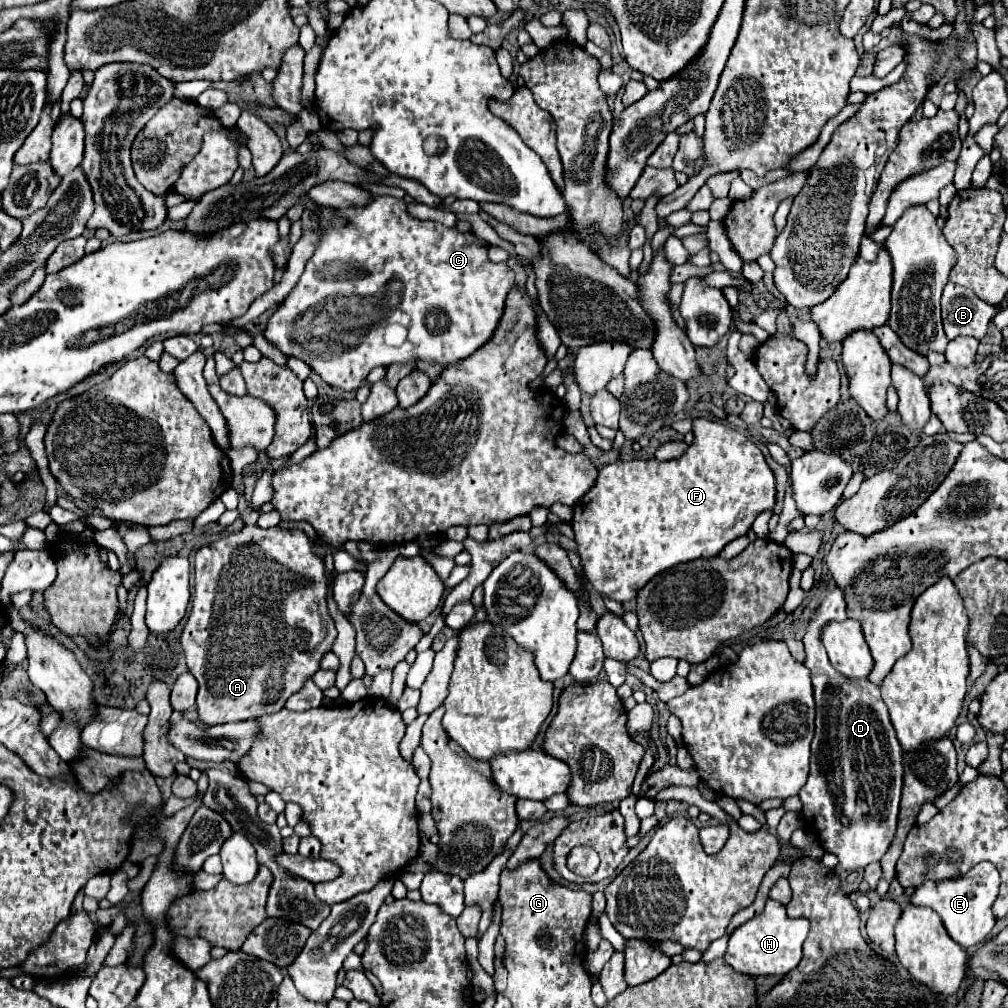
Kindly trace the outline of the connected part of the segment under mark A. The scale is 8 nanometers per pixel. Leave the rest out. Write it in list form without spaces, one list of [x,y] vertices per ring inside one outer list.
[[[243,525],[239,531],[229,533],[225,537],[221,537],[215,543],[209,543],[201,549],[197,549],[195,553],[195,587],[193,587],[193,607],[191,607],[191,615],[181,631],[181,649],[185,653],[185,661],[189,671],[193,673],[193,677],[199,683],[199,693],[197,693],[197,711],[199,711],[199,719],[207,725],[219,725],[219,723],[229,723],[229,721],[247,721],[247,719],[255,719],[263,713],[275,713],[279,711],[285,701],[297,693],[303,683],[313,677],[321,667],[321,659],[327,651],[331,651],[331,645],[335,641],[335,633],[329,633],[327,623],[323,621],[321,613],[319,613],[319,583],[317,581],[325,581],[325,605],[327,605],[327,595],[329,595],[329,587],[331,587],[331,579],[325,575],[325,563],[323,559],[315,553],[311,539],[305,535],[303,529],[283,529],[283,527],[269,527],[263,529],[259,525]]]

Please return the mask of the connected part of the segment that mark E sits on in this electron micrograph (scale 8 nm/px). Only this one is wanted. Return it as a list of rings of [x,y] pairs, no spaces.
[[[981,861],[967,875],[963,875],[959,879],[949,879],[949,881],[941,881],[941,883],[925,881],[923,885],[919,885],[915,889],[915,893],[911,897],[911,905],[931,907],[941,917],[949,937],[955,943],[959,943],[961,947],[969,949],[969,947],[985,941],[989,931],[995,925],[991,905],[993,905],[997,893],[999,893],[999,873],[991,863]]]

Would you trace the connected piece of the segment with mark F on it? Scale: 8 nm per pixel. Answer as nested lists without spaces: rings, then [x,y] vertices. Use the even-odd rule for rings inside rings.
[[[693,419],[693,433],[695,433],[695,441],[689,445],[689,449],[673,461],[657,461],[657,459],[633,459],[633,461],[617,461],[617,463],[609,463],[605,467],[601,467],[599,477],[595,481],[595,485],[575,503],[573,507],[573,521],[571,527],[575,531],[575,543],[577,543],[577,553],[581,557],[581,565],[583,565],[583,573],[585,579],[593,585],[593,589],[601,595],[601,597],[609,597],[617,603],[627,603],[631,599],[637,597],[637,591],[643,589],[643,585],[647,585],[657,573],[663,573],[679,563],[689,563],[693,559],[709,559],[719,555],[719,551],[733,539],[745,535],[749,531],[749,527],[753,525],[755,517],[765,511],[765,509],[773,509],[775,505],[775,477],[773,471],[769,469],[761,449],[743,433],[733,431],[729,427],[725,427],[723,423],[715,423],[709,419]]]

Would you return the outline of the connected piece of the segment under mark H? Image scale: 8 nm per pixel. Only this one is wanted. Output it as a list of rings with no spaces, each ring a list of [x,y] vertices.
[[[767,899],[767,905],[761,915],[749,919],[729,937],[729,947],[725,953],[725,963],[729,963],[735,971],[757,977],[763,973],[785,975],[795,969],[801,961],[801,947],[809,933],[807,919],[789,919],[785,913],[785,905],[779,901]]]

